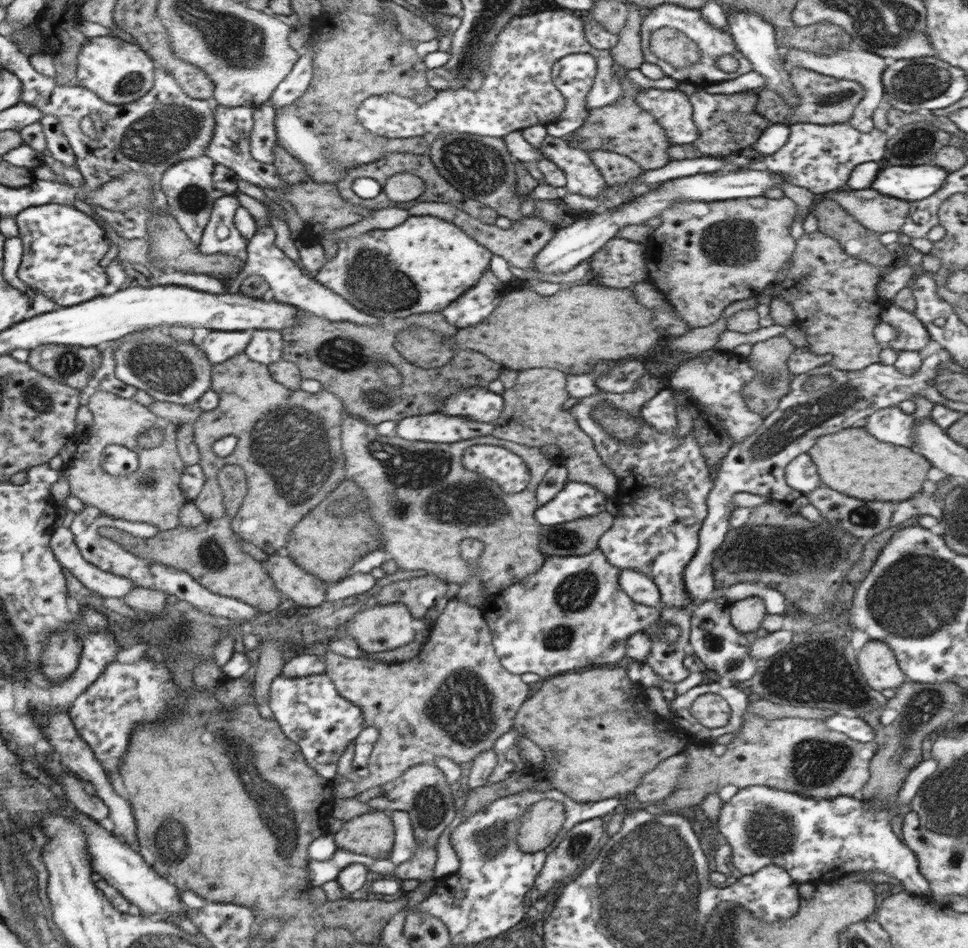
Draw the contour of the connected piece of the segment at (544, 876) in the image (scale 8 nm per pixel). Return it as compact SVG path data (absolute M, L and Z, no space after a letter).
M606 818L585 820L567 832L562 842L546 857L544 867L536 876L536 888L542 894L548 894L558 882L568 880L582 866L592 864L599 852L598 844L606 821Z

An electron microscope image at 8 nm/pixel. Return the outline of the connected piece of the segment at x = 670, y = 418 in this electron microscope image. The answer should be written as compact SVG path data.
M664 388L654 398L644 403L641 407L641 414L658 431L668 433L678 428L675 404L673 392Z

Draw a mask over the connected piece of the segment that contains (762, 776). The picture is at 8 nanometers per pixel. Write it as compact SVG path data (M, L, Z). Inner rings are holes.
M747 711L743 716L743 726L738 730L740 735L726 745L727 751L721 757L714 755L708 744L689 742L684 744L686 754L690 758L688 772L676 790L663 800L668 812L684 807L699 805L708 793L718 793L720 788L728 784L738 786L738 789L764 785L772 789L782 789L800 796L814 799L833 799L837 796L854 796L868 782L871 772L869 764L876 754L877 744L872 741L860 743L851 740L840 732L829 730L817 719L802 719L784 717L780 720L765 720Z

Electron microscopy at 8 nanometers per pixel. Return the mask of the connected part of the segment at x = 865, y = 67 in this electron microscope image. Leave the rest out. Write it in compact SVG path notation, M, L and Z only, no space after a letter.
M852 42L850 45L838 47L838 49L830 51L830 53L812 53L810 51L788 46L786 57L782 57L782 60L786 70L791 70L794 67L802 67L838 79L858 81L858 83L864 87L864 98L862 98L857 105L849 124L863 134L867 134L875 128L873 115L875 110L881 107L880 100L882 100L882 96L884 96L885 93L882 75L890 62L886 57L864 51L856 43Z

